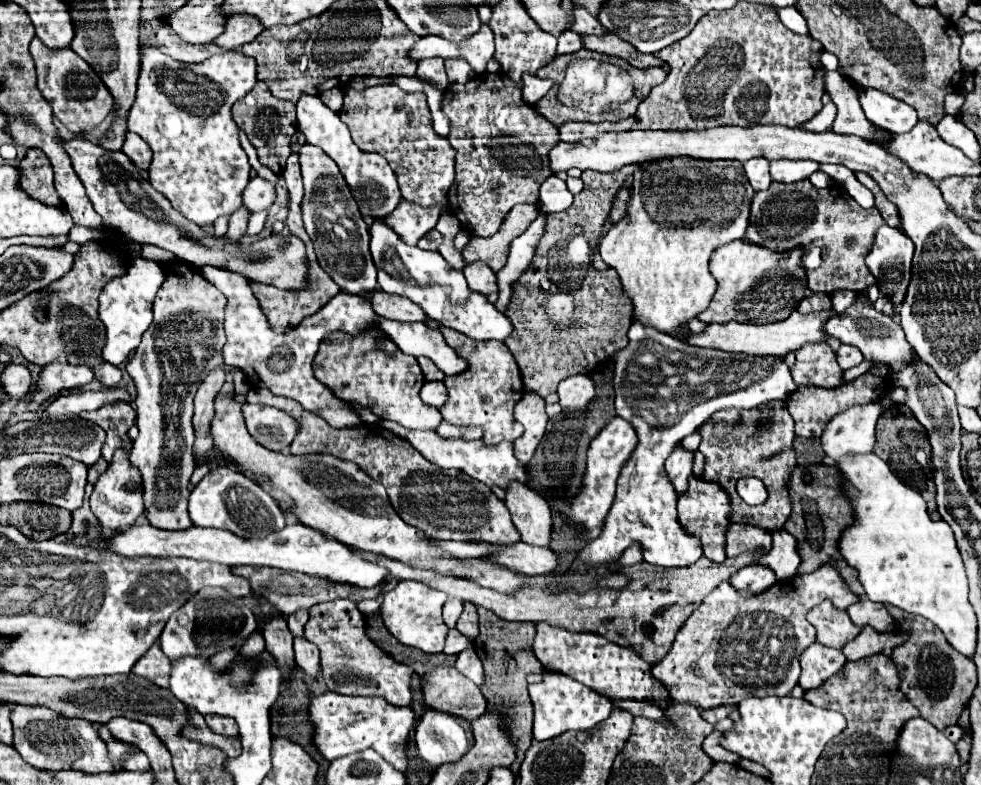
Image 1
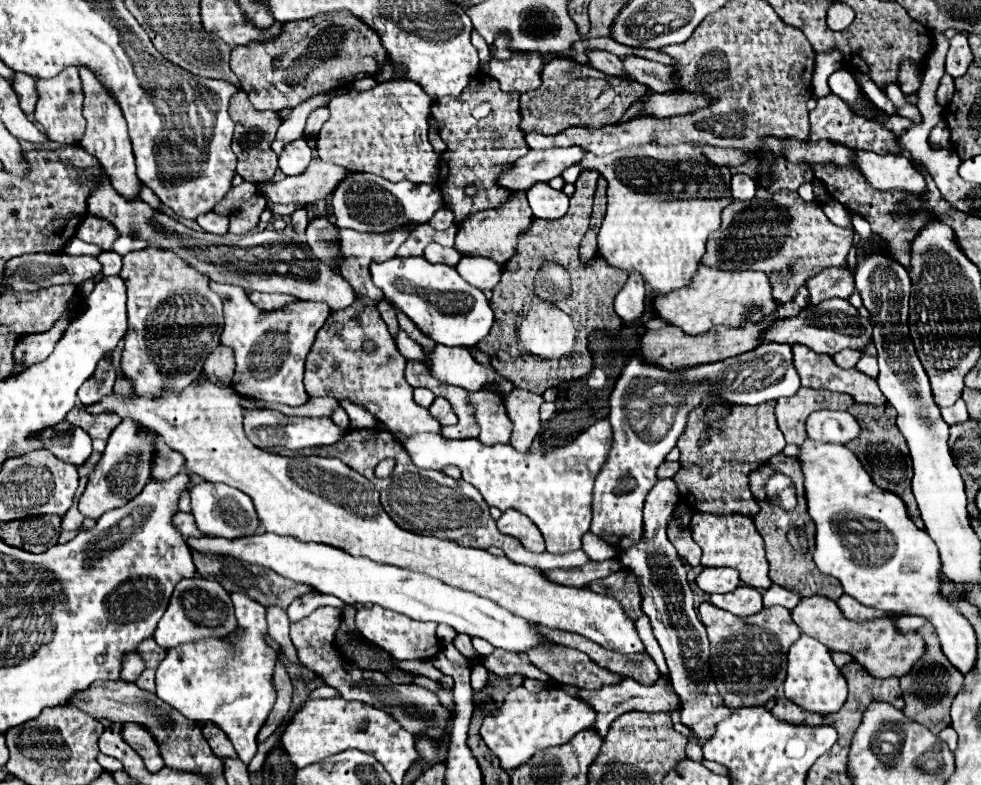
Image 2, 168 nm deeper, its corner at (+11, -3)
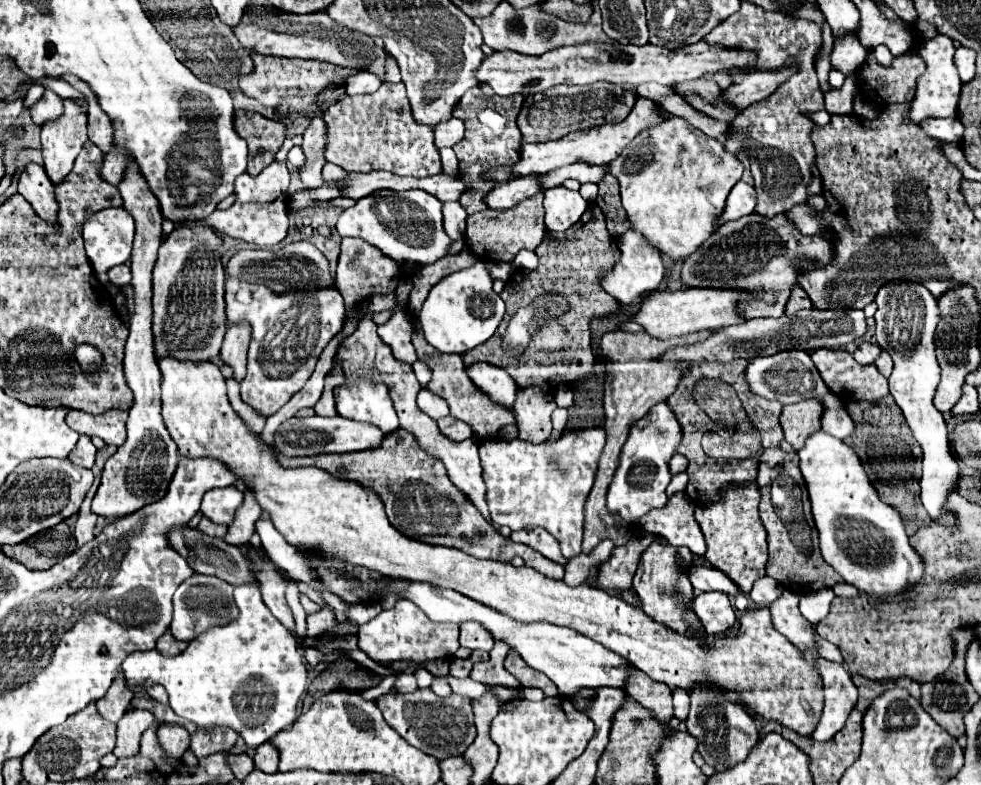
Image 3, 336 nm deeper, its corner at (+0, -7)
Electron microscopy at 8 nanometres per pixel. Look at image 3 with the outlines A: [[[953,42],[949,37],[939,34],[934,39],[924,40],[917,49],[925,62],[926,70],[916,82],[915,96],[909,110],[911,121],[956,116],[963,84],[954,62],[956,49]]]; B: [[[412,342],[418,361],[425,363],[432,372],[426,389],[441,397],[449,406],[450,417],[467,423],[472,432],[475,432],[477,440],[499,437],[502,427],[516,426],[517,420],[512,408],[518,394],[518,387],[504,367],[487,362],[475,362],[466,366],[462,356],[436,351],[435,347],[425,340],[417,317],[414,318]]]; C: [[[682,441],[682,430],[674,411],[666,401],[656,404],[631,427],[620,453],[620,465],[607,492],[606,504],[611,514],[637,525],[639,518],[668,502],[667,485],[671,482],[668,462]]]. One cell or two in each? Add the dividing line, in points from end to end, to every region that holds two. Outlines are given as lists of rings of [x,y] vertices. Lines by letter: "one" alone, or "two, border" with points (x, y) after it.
A: one
B: two, border (466, 366), (464, 371), (467, 376), (492, 401), (511, 410)
C: one

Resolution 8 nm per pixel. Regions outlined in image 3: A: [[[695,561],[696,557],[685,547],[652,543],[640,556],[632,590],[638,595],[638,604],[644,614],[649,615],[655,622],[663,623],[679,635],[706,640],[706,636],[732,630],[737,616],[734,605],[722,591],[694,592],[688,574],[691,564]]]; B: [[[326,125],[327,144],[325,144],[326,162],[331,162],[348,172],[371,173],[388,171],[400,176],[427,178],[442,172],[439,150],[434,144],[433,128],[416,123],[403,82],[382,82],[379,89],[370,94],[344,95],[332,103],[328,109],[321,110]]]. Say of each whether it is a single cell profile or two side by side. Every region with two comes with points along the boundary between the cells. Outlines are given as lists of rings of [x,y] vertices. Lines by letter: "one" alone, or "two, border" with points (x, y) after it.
A: two, border (696, 593), (691, 602), (691, 609), (700, 623), (701, 630), (706, 635)
B: one

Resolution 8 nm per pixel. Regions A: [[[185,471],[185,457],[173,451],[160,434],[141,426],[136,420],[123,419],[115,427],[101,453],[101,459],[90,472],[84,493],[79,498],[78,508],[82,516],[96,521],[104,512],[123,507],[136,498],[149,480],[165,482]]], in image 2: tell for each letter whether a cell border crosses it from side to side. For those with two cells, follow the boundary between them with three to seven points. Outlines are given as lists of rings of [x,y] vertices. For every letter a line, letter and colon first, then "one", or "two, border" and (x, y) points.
A: two, border (140, 425), (137, 432), (154, 446), (150, 460), (151, 479)

